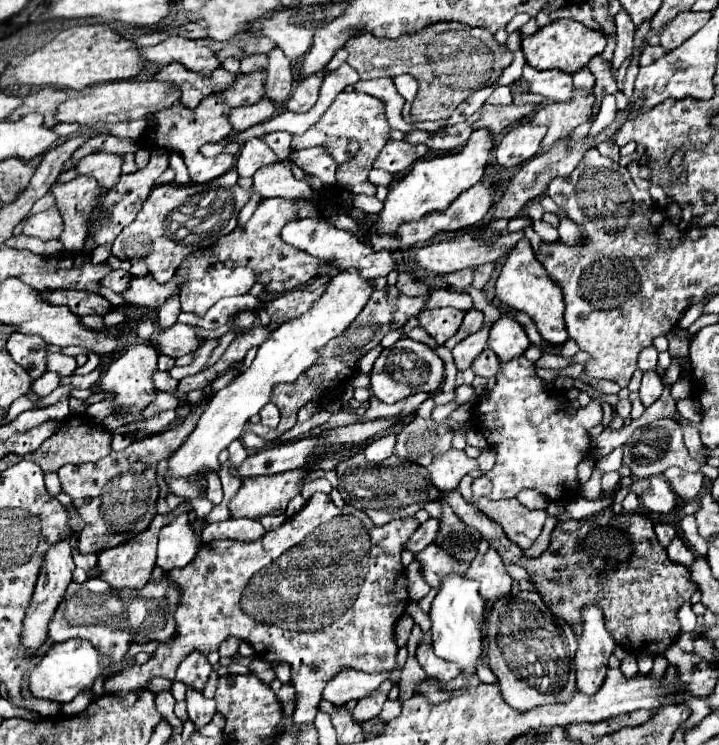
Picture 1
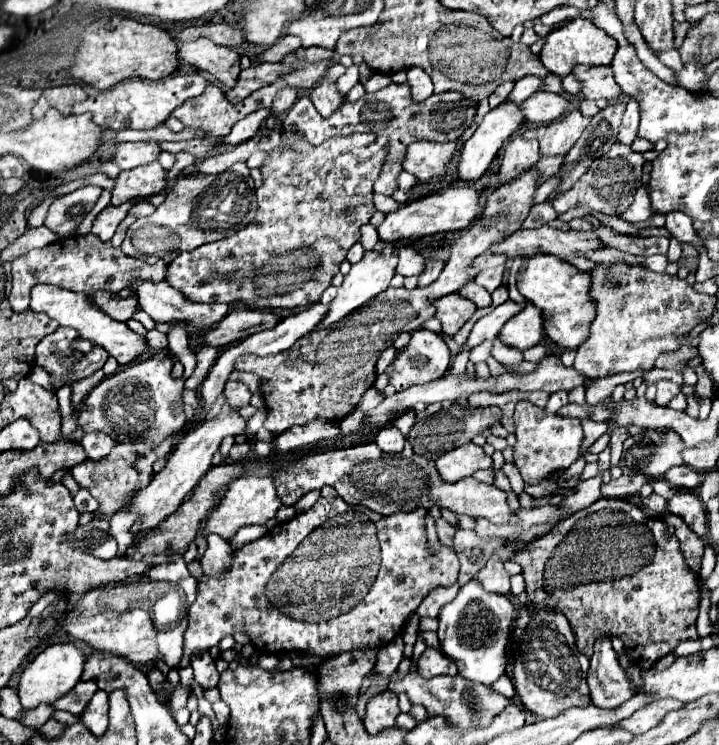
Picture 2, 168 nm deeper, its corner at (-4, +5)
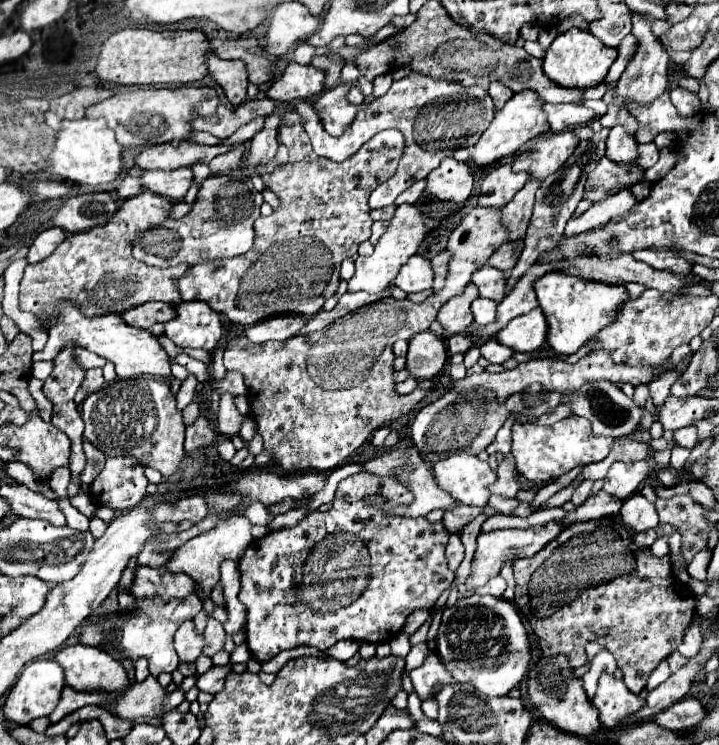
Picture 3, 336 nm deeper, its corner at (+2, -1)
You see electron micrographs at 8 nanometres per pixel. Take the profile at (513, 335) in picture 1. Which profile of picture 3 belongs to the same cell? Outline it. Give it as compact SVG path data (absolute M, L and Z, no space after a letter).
M540 308L530 310L524 316L514 318L506 328L496 334L496 340L514 352L534 352L546 340L548 322Z

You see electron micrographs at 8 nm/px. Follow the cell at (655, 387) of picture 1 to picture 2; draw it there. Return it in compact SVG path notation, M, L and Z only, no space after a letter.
M660 380L660 382L656 382L656 386L658 386L658 392L656 392L656 404L658 406L668 406L668 402L680 392L680 386L678 384L674 384L674 382L668 382L668 380Z

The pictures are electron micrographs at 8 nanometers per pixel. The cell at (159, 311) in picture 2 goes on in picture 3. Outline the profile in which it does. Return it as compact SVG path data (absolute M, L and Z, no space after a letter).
M174 302L176 316L164 322L164 334L182 348L212 350L222 336L218 312L206 302Z

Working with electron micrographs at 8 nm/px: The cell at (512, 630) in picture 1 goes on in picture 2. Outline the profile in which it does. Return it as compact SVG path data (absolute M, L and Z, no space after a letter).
M532 604L520 606L512 640L514 640L514 648L516 648L514 658L518 660L514 664L512 680L514 680L516 696L522 700L526 710L534 712L540 718L552 718L552 716L558 716L560 712L564 712L568 708L588 706L590 704L590 700L588 700L588 684L584 680L584 676L588 674L588 658L578 652L574 632L572 632L568 620L562 614L554 612L552 608L536 608Z

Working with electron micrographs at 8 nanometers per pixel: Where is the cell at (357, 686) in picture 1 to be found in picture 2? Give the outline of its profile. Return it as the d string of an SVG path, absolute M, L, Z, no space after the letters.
M408 674L404 680L398 680L398 676L392 676L388 690L394 694L406 692L412 704L422 704L430 716L444 716L448 724L456 724L458 728L488 726L512 702L512 698L506 698L484 684L472 684L470 680L464 680L462 676L434 676L428 680L420 678L418 674Z

